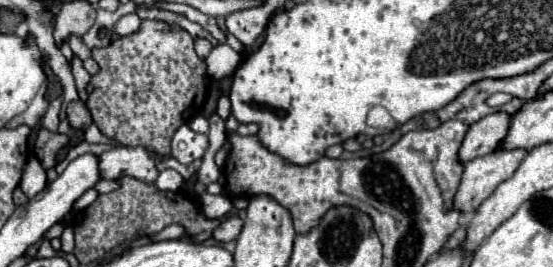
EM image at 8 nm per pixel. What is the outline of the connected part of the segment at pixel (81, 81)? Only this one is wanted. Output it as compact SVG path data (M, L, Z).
M77 57L73 59L73 77L75 77L75 85L77 85L79 99L85 103L87 101L87 83L89 83L91 75L83 69L83 65L81 65L81 61Z

